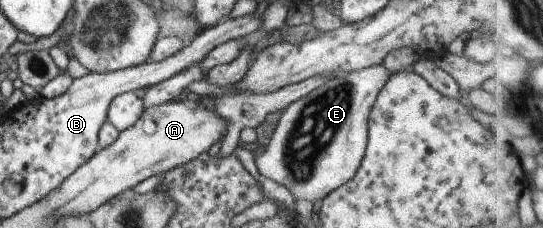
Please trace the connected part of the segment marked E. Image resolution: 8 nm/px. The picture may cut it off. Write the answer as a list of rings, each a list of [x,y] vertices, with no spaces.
[[[383,64],[371,66],[335,77],[315,88],[311,94],[292,102],[281,114],[265,151],[256,157],[259,176],[284,186],[294,197],[295,203],[306,200],[312,204],[315,200],[323,200],[339,186],[353,180],[365,154],[368,138],[367,122],[374,100],[391,76],[393,72],[389,72]]]

